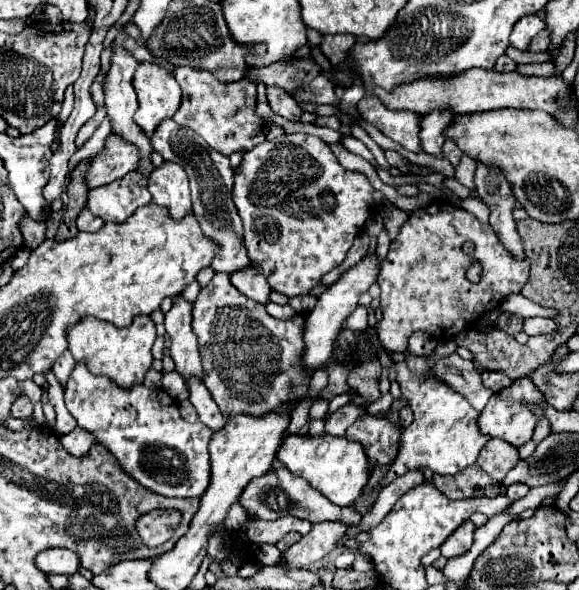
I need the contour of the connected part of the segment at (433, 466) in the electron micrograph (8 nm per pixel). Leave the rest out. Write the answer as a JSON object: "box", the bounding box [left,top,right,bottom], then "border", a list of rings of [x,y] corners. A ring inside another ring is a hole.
{"box":[351,362,489,516],"border":[[[395,362],[395,372],[397,372],[397,382],[401,386],[401,392],[409,400],[409,406],[413,410],[413,422],[403,430],[397,458],[387,468],[381,482],[373,490],[361,494],[351,504],[361,516],[365,516],[373,508],[379,492],[385,486],[389,486],[397,476],[403,476],[409,470],[425,470],[425,468],[429,468],[435,474],[457,474],[467,466],[475,464],[481,446],[485,446],[485,442],[489,440],[489,436],[479,432],[477,426],[479,414],[471,408],[471,404],[461,394],[457,394],[455,390],[451,390],[449,386],[445,386],[443,382],[431,376],[421,378],[411,374],[405,362]]]}

